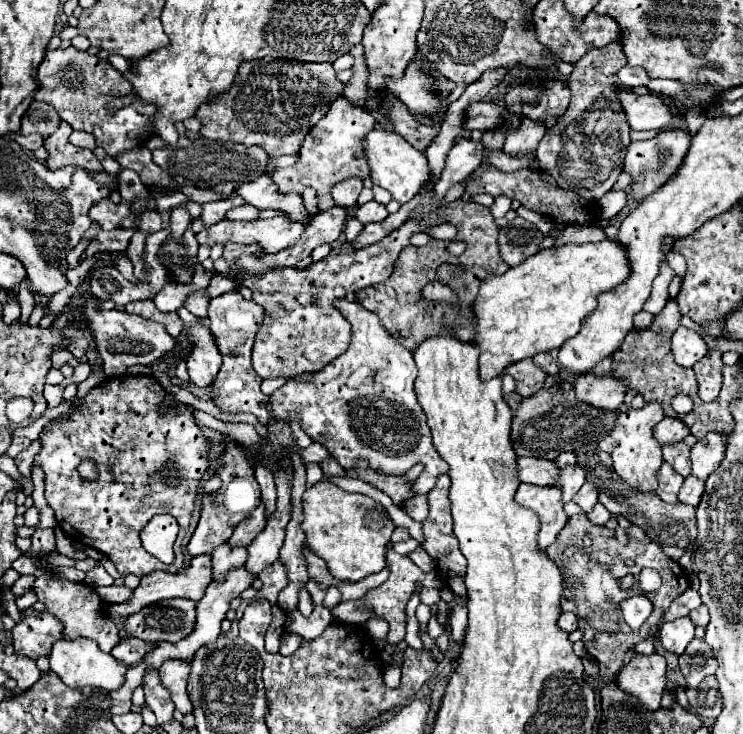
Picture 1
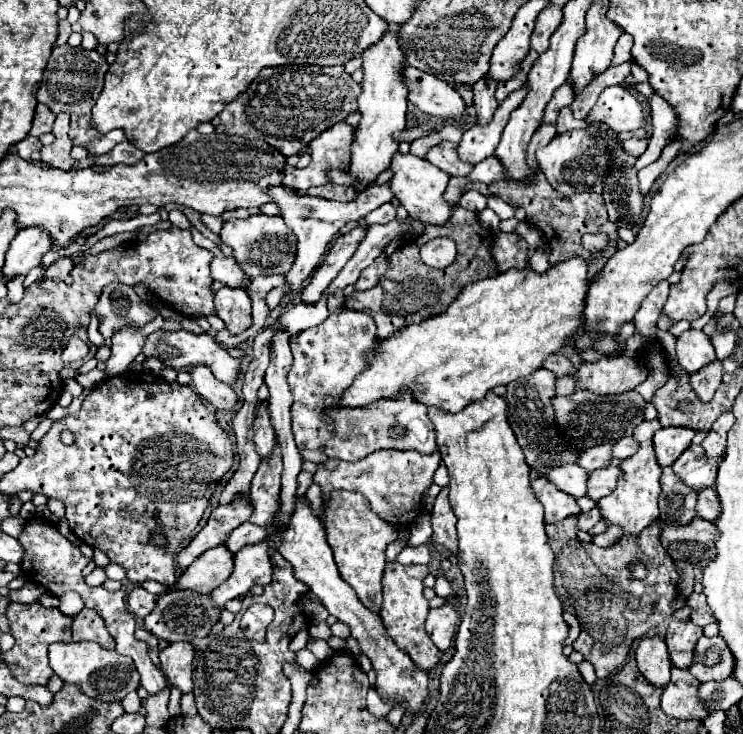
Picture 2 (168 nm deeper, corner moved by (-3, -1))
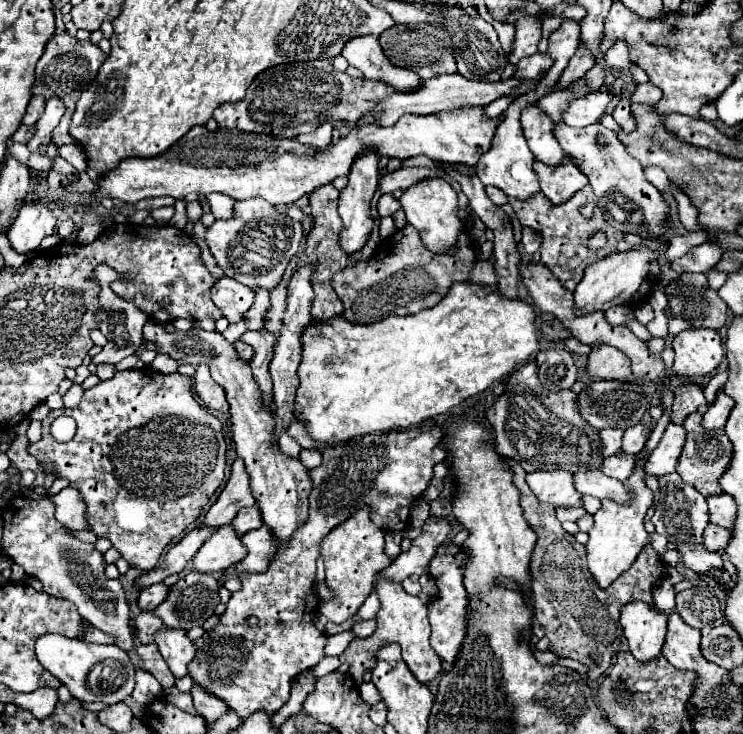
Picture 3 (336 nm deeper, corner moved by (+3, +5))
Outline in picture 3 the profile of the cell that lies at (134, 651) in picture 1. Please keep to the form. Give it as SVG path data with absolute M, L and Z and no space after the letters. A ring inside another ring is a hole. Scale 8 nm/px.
M141 612L139 616L133 618L133 626L135 626L135 636L141 644L151 644L153 642L153 634L157 630L161 630L163 622L159 622L159 618L153 612Z

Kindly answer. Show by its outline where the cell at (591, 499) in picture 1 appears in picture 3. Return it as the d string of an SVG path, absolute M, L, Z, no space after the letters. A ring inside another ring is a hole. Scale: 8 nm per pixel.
M611 456L611 458L605 458L603 460L603 466L601 466L601 472L607 474L609 478L615 478L615 480L625 480L627 476L631 476L633 472L633 466L635 466L635 456Z

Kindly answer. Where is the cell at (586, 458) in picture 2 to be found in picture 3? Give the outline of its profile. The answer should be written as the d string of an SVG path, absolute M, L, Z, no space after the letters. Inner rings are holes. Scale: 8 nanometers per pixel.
M605 428L599 432L601 436L601 442L603 442L603 456L609 458L613 456L619 448L621 448L621 436L623 436L623 430L615 430L615 428Z

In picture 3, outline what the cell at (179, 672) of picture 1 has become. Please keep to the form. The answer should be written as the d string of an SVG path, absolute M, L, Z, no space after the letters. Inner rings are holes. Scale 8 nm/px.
M161 628L155 634L155 644L159 646L159 652L163 660L167 662L169 670L175 678L187 676L187 664L195 656L195 646L187 638L185 630L173 630L173 628Z

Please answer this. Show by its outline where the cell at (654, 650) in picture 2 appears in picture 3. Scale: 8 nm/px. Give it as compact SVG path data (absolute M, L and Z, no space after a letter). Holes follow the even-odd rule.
M629 602L623 606L619 622L623 624L623 636L629 642L629 650L637 660L649 662L659 658L665 642L667 616L645 602Z

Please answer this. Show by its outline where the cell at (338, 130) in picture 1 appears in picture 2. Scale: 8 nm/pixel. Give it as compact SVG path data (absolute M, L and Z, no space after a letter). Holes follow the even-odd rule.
M341 122L335 124L333 128L327 128L317 136L315 140L309 142L311 148L311 164L303 170L295 168L293 172L287 172L283 176L283 186L291 190L307 190L311 186L323 186L329 182L327 170L337 168L337 170L347 170L349 168L349 150L351 150L351 140L353 140L355 128L349 124Z

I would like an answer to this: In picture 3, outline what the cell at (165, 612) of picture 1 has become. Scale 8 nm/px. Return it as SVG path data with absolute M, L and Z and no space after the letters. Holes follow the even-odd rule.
M189 572L169 588L167 598L153 610L167 628L191 630L203 626L219 604L219 584L211 574ZM189 588L189 594L183 590Z

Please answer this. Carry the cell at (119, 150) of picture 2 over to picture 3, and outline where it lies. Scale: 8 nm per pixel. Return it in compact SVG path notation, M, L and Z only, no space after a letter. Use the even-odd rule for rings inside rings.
M77 144L63 146L63 148L59 148L59 154L61 154L69 164L73 164L79 172L89 170L89 158L87 158L87 152L85 152L81 146L77 146Z

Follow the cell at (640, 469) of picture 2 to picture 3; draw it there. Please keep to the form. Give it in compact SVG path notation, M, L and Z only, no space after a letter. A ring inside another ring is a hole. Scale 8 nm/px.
M637 454L635 470L623 482L623 486L627 486L627 490L631 490L631 494L635 494L635 498L631 498L631 502L627 506L619 506L617 502L611 502L611 500L601 500L601 508L593 514L595 526L589 530L589 542L585 544L585 548L587 548L589 572L603 588L607 588L621 572L625 572L633 564L633 560L637 558L641 548L647 542L651 542L645 526L643 526L643 518L645 518L645 512L653 504L653 492L645 484L645 478L647 478L647 474L645 474L643 462L641 462L641 454Z

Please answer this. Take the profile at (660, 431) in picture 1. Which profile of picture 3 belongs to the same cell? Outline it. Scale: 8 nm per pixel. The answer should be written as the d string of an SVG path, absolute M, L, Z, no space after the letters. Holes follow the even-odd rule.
M671 422L667 426L661 442L657 444L657 448L647 458L645 472L651 476L663 476L663 474L673 472L677 458L683 450L683 444L685 444L685 436L687 436L687 432L683 430L683 426Z

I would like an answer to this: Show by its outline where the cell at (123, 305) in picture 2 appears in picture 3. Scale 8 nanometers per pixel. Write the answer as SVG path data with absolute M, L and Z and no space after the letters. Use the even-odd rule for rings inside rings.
M109 286L101 288L101 292L99 292L99 304L101 304L101 310L97 312L95 320L99 322L99 330L105 334L105 338L109 342L103 346L103 350L97 356L93 356L93 362L95 364L101 364L101 362L117 364L123 358L135 354L135 350L141 346L141 342L143 342L143 332L141 330L143 330L145 322L149 322L149 318L133 302L127 302L125 298L119 298Z

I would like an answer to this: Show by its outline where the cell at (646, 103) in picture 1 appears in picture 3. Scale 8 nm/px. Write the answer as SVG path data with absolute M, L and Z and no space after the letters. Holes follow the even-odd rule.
M607 88L599 92L589 92L571 102L567 112L563 114L563 122L575 128L597 124L607 114L607 106L611 104L611 100L613 100L613 92Z

